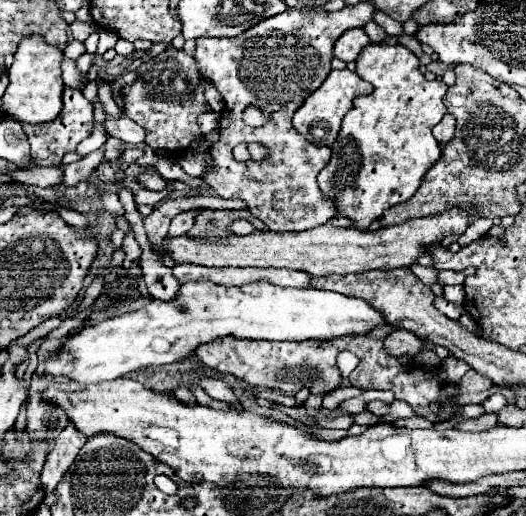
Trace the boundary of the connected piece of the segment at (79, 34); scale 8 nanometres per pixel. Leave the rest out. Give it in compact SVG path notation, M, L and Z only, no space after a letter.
M75 20L71 26L71 34L73 34L73 38L75 40L79 40L79 42L83 42L91 32L95 32L97 28L95 28L95 24L87 24L87 22L79 22L79 20Z

